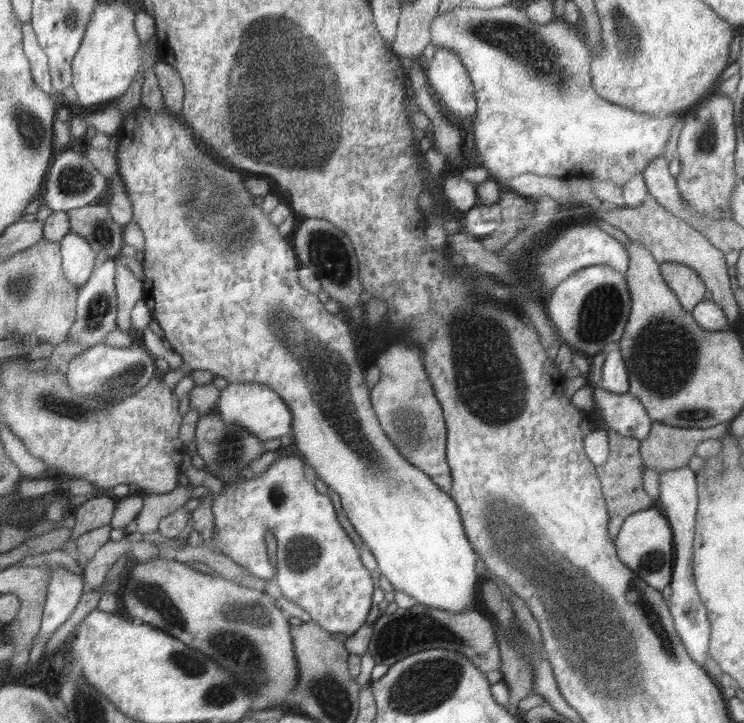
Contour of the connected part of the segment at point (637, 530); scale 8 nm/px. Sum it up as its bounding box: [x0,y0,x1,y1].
[614,506,675,591]

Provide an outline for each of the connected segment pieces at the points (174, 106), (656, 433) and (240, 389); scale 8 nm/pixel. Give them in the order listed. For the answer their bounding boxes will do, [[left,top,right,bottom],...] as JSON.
[[156,60,187,116],[640,421,720,475],[217,383,294,439]]

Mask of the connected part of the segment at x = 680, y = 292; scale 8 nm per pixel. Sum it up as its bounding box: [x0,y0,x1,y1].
[660,263,707,311]

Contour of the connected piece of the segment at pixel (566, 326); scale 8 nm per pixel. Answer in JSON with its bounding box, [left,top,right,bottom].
[545,265,632,355]

